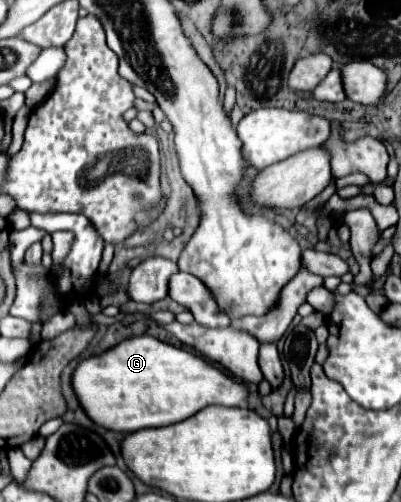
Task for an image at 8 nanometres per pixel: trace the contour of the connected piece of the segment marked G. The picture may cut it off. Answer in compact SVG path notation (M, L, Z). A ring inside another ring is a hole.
M134 336L128 340L122 340L120 344L116 344L114 348L98 356L80 360L76 370L72 372L72 388L82 410L94 424L106 430L124 432L124 434L136 432L142 428L158 428L158 426L170 426L170 424L182 422L210 404L240 406L242 400L248 396L248 388L242 382L230 378L228 374L224 374L204 358L188 350L176 348L172 344L160 342L158 338L152 338L152 336Z

